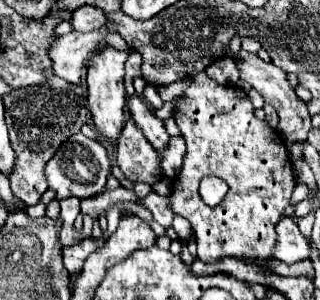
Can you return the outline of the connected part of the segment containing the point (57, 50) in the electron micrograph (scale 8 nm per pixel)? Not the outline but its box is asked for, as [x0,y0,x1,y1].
[49,23,117,85]

